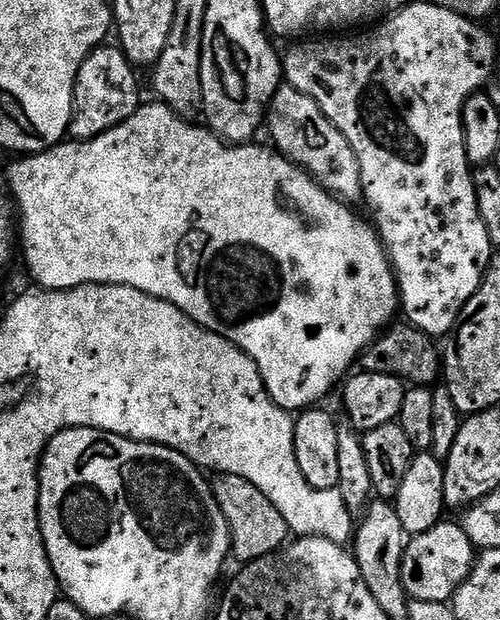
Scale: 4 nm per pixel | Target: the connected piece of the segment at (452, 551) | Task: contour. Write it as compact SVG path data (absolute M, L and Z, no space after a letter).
M446 524L433 525L428 531L409 538L406 551L402 555L402 586L406 589L407 598L415 601L449 602L463 581L470 576L470 571L474 568L476 560L474 544L468 539L468 535L461 524Z

